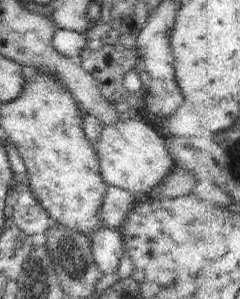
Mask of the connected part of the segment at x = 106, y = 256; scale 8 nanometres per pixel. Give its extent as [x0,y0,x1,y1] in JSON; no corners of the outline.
[91,228,125,274]

